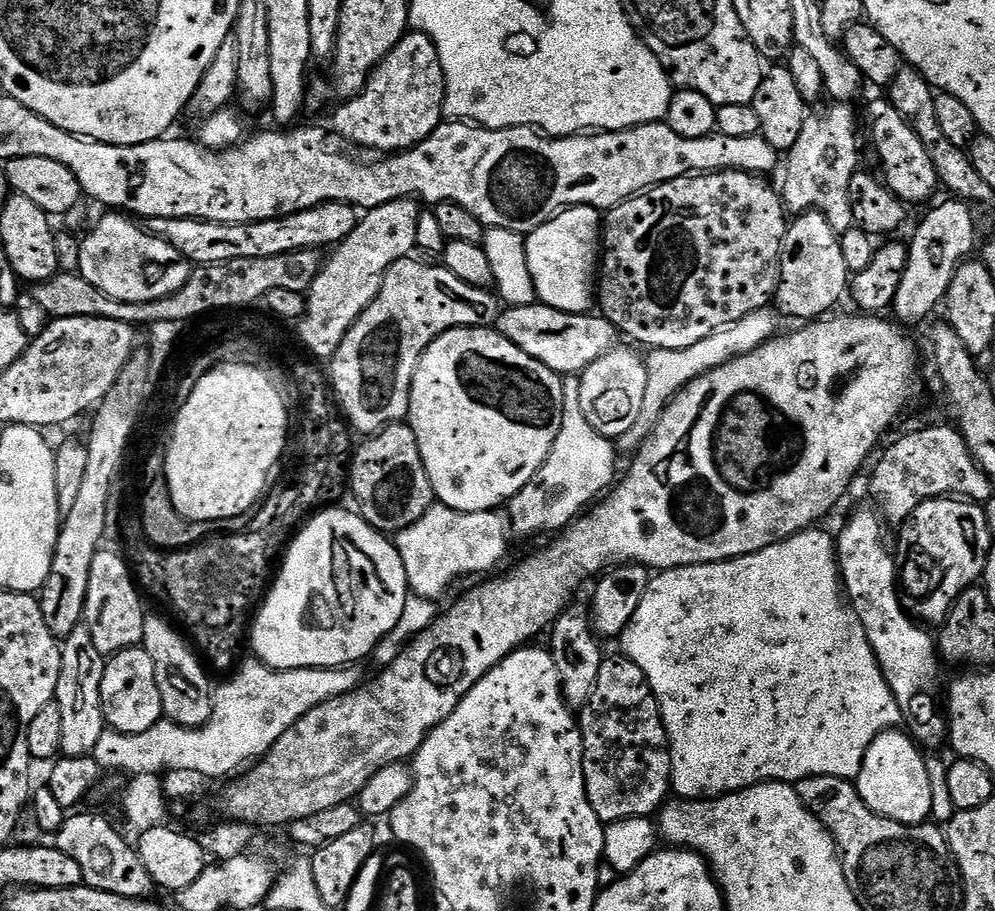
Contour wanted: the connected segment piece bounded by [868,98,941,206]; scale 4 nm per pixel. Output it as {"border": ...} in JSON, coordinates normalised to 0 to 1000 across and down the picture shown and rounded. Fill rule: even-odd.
{"border":[[[890,108],[880,110],[872,119],[872,145],[876,148],[876,158],[880,161],[880,171],[888,183],[886,196],[898,214],[908,220],[910,225],[925,224],[940,213],[946,205],[943,187],[939,187],[939,178],[935,178],[935,169],[931,169],[931,160],[927,160],[927,151],[898,121],[898,116]]]}

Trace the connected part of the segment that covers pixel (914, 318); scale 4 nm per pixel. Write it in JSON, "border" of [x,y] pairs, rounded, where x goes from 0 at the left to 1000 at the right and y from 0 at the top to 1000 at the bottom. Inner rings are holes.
{"border":[[[953,217],[953,221],[951,221],[950,224],[945,224],[945,225],[942,226],[942,228],[937,228],[937,229],[934,231],[933,234],[930,235],[929,243],[927,243],[926,246],[922,248],[921,256],[918,257],[917,263],[914,262],[912,265],[913,286],[911,288],[911,296],[907,301],[907,310],[903,310],[903,323],[898,327],[898,332],[896,333],[896,336],[895,336],[895,339],[894,339],[895,346],[897,348],[899,348],[899,350],[902,352],[904,352],[904,355],[906,357],[914,358],[913,356],[921,356],[921,355],[924,353],[924,351],[931,350],[932,347],[935,346],[936,342],[940,340],[941,333],[943,333],[944,329],[945,329],[945,333],[946,333],[946,330],[948,330],[950,328],[950,326],[952,326],[953,315],[955,314],[955,310],[959,305],[959,301],[963,296],[963,292],[968,286],[974,284],[974,282],[976,282],[978,280],[978,278],[980,278],[980,277],[977,277],[977,276],[980,274],[980,272],[981,272],[981,276],[982,276],[983,263],[982,263],[982,268],[981,268],[981,241],[980,241],[979,238],[977,238],[976,232],[978,233],[978,229],[976,227],[974,227],[974,225],[972,223],[970,223],[970,221],[962,220],[960,217]]]}

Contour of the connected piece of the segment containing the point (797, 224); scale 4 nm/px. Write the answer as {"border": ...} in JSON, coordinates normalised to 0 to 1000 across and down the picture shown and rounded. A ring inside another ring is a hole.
{"border":[[[805,233],[793,245],[786,274],[784,276],[784,302],[780,314],[778,334],[789,348],[797,347],[800,353],[816,353],[829,345],[835,344],[844,328],[849,328],[854,316],[854,300],[850,283],[846,283],[844,259],[834,248],[834,244],[825,233]]]}

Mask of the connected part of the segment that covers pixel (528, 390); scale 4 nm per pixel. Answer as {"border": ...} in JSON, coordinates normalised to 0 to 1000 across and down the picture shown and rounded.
{"border":[[[453,360],[451,364],[445,364],[427,384],[416,406],[409,464],[413,465],[416,472],[416,481],[420,485],[420,494],[424,498],[424,507],[428,512],[428,520],[432,525],[432,533],[437,548],[447,553],[449,558],[455,558],[461,562],[492,562],[510,554],[515,544],[521,542],[550,507],[558,482],[561,481],[562,469],[565,468],[565,457],[565,416],[560,409],[545,402],[545,397],[533,393],[533,389],[521,384],[517,375],[513,375],[506,367],[494,360]]]}

